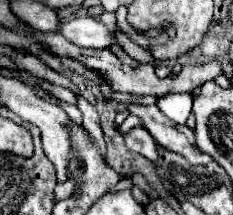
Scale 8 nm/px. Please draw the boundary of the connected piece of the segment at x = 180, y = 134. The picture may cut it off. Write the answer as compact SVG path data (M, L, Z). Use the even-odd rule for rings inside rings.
M127 103L127 109L131 115L137 115L143 123L143 127L153 135L153 139L173 151L183 155L187 161L193 165L207 165L211 157L201 153L195 145L195 135L187 125L177 125L171 119L167 119L157 105L137 105L137 103Z

